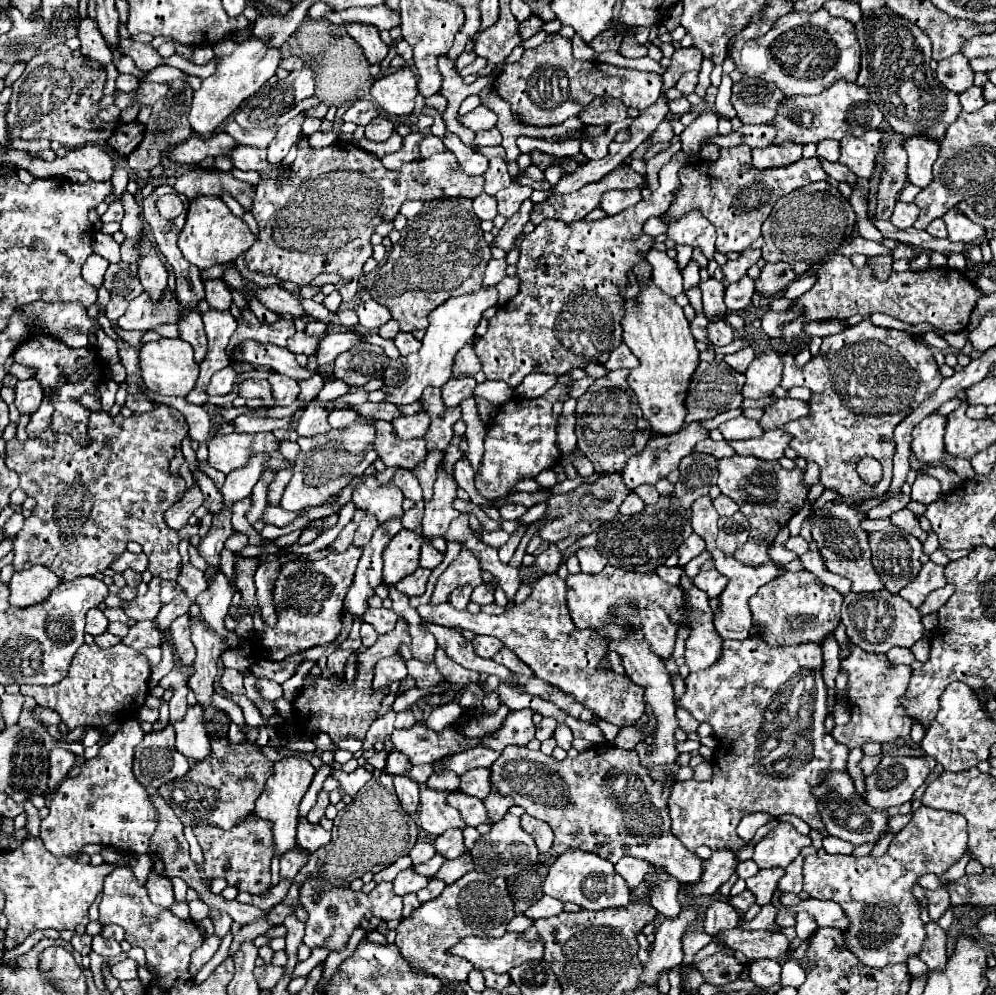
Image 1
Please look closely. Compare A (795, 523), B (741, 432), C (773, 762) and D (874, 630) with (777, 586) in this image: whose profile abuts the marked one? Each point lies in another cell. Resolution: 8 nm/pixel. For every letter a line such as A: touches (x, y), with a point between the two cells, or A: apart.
A: apart
B: apart
C: touches (787, 643)
D: touches (840, 608)

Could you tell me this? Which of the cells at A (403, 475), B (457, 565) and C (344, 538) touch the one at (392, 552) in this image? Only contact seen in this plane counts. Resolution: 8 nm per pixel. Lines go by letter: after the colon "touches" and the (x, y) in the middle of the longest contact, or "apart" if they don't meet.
A: apart
B: apart
C: apart

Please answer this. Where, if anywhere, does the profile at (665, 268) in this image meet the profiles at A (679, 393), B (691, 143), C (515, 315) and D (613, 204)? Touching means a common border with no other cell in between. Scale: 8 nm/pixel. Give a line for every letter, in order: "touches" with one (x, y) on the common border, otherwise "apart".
A: touches (661, 289)
B: apart
C: touches (646, 253)
D: apart

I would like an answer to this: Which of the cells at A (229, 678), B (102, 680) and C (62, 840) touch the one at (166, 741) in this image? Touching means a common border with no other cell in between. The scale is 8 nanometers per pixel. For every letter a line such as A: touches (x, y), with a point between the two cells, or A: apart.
A: apart
B: apart
C: touches (132, 764)

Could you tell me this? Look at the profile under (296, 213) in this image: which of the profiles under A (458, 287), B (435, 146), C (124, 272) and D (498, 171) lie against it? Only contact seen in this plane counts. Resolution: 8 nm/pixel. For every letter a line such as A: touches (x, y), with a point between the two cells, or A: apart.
A: touches (450, 197)
B: touches (434, 154)
C: apart
D: touches (483, 183)

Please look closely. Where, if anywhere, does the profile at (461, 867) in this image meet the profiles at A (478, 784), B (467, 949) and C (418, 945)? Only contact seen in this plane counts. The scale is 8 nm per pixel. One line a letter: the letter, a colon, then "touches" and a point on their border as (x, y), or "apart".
A: apart
B: apart
C: touches (461, 877)

